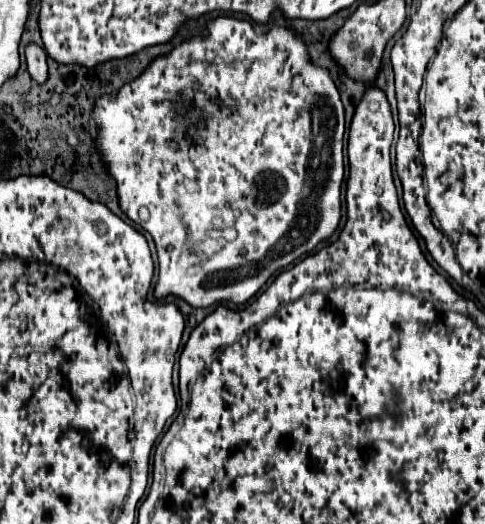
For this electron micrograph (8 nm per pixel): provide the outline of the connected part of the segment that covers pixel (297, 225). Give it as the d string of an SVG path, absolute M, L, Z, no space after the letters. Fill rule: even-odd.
M218 16L218 18L210 20L206 24L206 30L208 30L206 36L194 36L190 40L184 40L170 54L154 58L148 64L148 68L136 80L126 82L118 90L118 94L100 94L94 102L92 116L90 116L94 126L96 126L94 146L100 154L100 160L104 164L106 172L116 180L120 210L132 222L136 222L146 232L150 232L150 236L156 242L160 276L158 276L158 282L154 286L154 298L162 300L162 298L168 298L168 296L176 296L176 298L186 300L194 308L208 308L212 304L226 302L226 300L234 302L234 304L248 302L278 270L286 268L296 258L312 252L320 242L328 240L336 232L336 228L340 224L340 218L342 218L342 214L340 214L340 192L342 192L342 180L344 180L344 162L342 162L344 106L340 102L340 92L338 92L334 80L330 78L328 68L316 66L310 60L308 46L302 40L302 36L296 30L282 28L282 26L274 26L266 34L256 36L250 22L234 18L234 16ZM196 84L204 86L204 90L200 88L198 92L194 92ZM190 94L196 100L194 102L194 106L196 106L194 112L198 112L198 108L204 108L204 112L210 114L214 118L214 122L212 122L212 118L206 118L202 122L192 120L190 124L174 124L178 120L178 116L184 116L184 110L176 104L176 100L180 96L190 98ZM142 210L148 210L148 218L140 218ZM214 216L222 216L226 228L236 228L238 230L238 236L236 236L234 242L226 242L224 238L208 236L208 232L214 228L212 226Z

